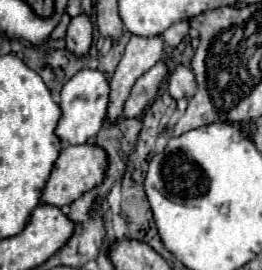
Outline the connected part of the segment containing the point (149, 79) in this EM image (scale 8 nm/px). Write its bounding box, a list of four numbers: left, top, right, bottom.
[122,62,168,118]

